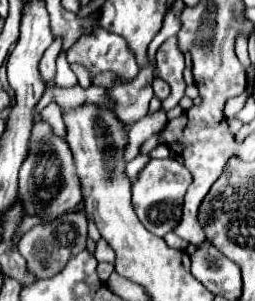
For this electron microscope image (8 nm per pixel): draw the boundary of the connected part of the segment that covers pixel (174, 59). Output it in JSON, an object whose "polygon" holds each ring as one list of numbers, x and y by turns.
{"polygon":[[177,38,165,40,157,50,157,68,159,76,171,84,169,98,161,104,161,110,167,112,179,104,179,100,185,96,185,82,183,82,183,54,177,46]]}

